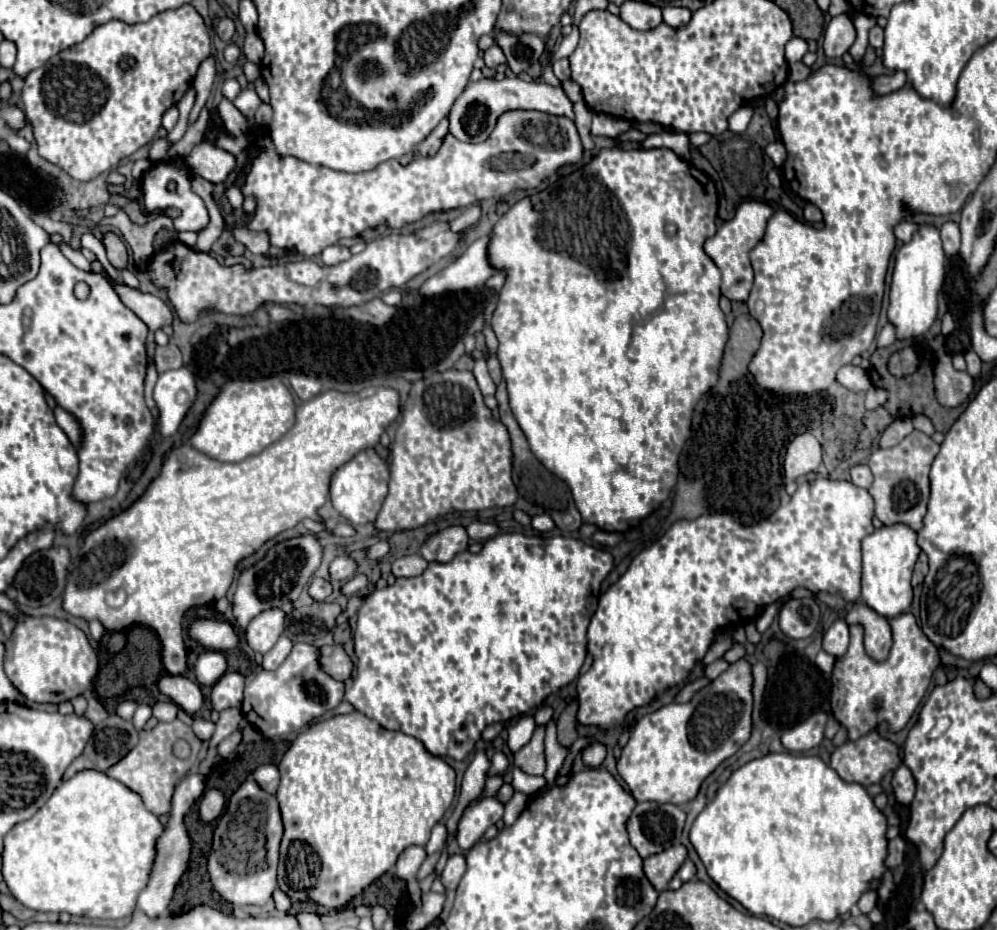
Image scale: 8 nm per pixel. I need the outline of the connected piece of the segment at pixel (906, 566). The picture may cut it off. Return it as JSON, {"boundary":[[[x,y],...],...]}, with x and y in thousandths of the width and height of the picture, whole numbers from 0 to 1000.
{"boundary":[[[902,562],[900,567],[884,567],[864,582],[866,595],[866,620],[864,620],[864,642],[866,646],[886,663],[900,663],[916,646],[914,616],[916,608],[924,595],[920,586],[920,573],[914,567]]]}

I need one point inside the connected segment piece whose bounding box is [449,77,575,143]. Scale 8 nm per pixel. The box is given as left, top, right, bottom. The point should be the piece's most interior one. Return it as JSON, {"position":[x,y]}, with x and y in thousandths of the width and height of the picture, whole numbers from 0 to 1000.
{"position":[474,125]}

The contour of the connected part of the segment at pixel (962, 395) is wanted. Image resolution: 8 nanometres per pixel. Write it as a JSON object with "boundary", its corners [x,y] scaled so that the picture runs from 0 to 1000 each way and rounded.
{"boundary":[[[942,386],[938,397],[938,425],[948,438],[964,438],[976,423],[978,410],[968,399],[958,399],[954,386]]]}

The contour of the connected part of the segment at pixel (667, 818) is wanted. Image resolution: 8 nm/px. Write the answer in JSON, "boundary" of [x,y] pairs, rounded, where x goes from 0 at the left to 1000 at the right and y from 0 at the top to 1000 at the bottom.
{"boundary":[[[641,863],[631,878],[629,891],[631,902],[639,917],[647,924],[651,919],[663,917],[683,904],[683,891],[687,885],[687,874],[673,863]]]}

